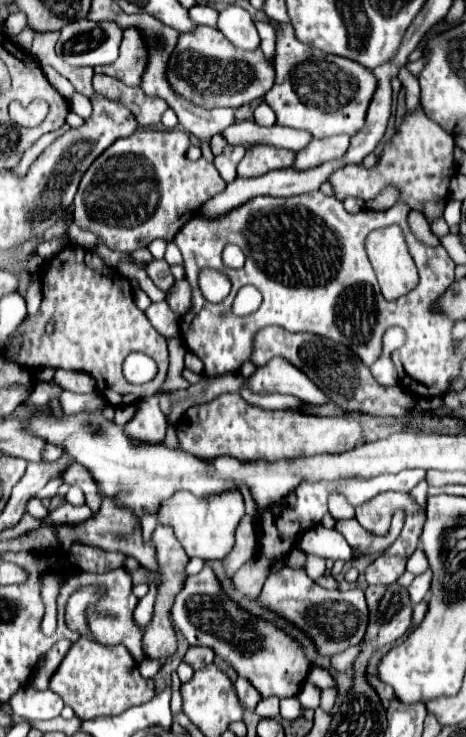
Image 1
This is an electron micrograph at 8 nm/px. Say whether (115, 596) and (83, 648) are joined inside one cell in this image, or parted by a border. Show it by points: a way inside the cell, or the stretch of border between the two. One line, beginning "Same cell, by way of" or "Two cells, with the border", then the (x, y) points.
Two cells, with the border (89, 611), (86, 621), (89, 634), (98, 643), (108, 647), (123, 645), (138, 662)

